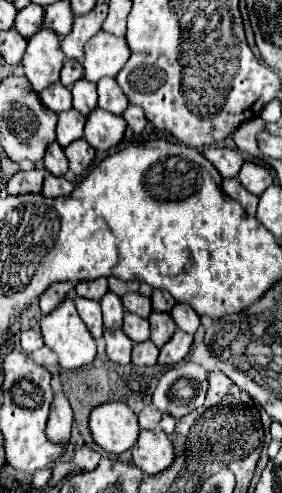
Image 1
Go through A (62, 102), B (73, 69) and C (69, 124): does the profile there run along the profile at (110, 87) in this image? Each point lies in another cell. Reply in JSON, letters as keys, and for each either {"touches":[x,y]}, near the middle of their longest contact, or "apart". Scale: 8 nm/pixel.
{"A":"apart","B":"apart","C":"apart"}

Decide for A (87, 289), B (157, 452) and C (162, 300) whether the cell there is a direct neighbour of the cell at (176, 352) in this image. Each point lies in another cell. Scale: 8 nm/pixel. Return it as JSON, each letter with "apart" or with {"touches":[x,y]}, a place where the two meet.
{"A":"apart","B":"apart","C":"apart"}

